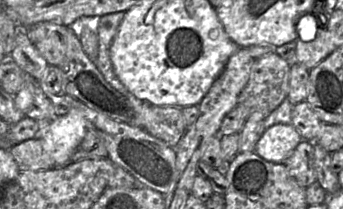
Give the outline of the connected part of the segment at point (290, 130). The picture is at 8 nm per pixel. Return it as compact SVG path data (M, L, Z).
M278 123L265 130L254 152L266 161L281 164L302 140L293 125Z

